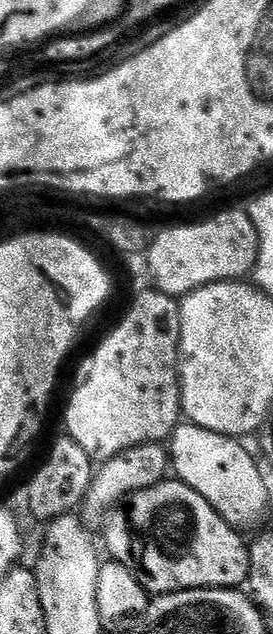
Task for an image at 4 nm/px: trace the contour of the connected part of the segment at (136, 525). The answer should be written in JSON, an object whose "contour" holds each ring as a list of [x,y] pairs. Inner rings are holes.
{"contour":[[[179,478],[161,480],[159,484],[153,484],[144,490],[134,493],[133,496],[129,497],[128,503],[125,506],[119,506],[110,511],[110,515],[107,516],[104,521],[104,529],[105,528],[106,548],[110,551],[109,559],[123,564],[123,566],[145,586],[147,592],[151,594],[183,592],[189,588],[238,588],[242,586],[242,583],[244,583],[246,579],[251,579],[250,549],[247,541],[242,541],[242,538],[244,538],[243,533],[232,527],[196,489],[193,489],[190,485],[186,485],[185,482]]]}

